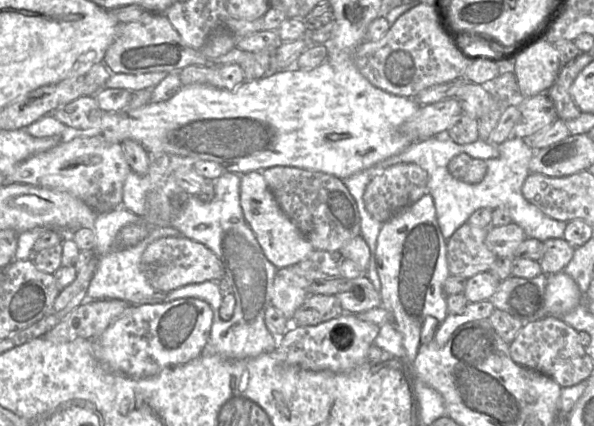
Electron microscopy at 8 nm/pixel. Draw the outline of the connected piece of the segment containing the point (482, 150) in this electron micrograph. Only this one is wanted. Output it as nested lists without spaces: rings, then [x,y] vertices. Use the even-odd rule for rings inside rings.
[[[448,135],[435,136],[415,141],[400,154],[382,160],[350,177],[341,179],[357,204],[361,222],[361,237],[370,249],[370,259],[365,275],[372,282],[374,288],[380,293],[381,282],[376,269],[375,250],[382,223],[374,219],[367,211],[363,199],[366,186],[374,176],[399,163],[413,163],[424,169],[428,174],[428,194],[433,198],[436,218],[445,240],[448,240],[461,225],[468,222],[469,217],[480,208],[506,209],[511,216],[512,222],[523,229],[527,238],[535,238],[542,242],[551,238],[564,238],[567,222],[552,219],[545,215],[528,202],[522,194],[523,183],[530,173],[529,162],[534,153],[535,151],[525,139],[514,136],[499,145],[481,139],[477,139],[470,144],[457,144]],[[461,153],[466,153],[471,158],[486,161],[487,172],[481,182],[469,184],[461,179],[454,178],[449,173],[448,163],[453,157]]]

